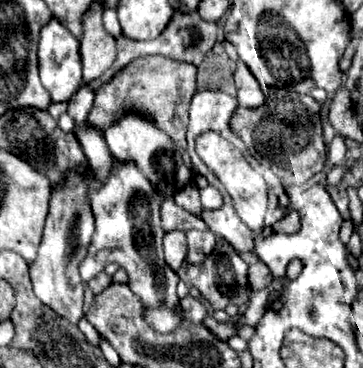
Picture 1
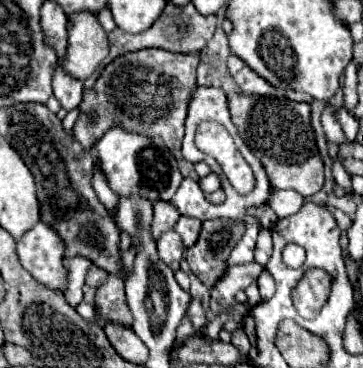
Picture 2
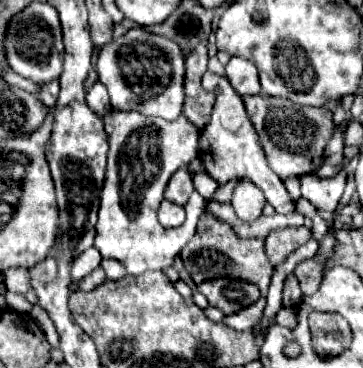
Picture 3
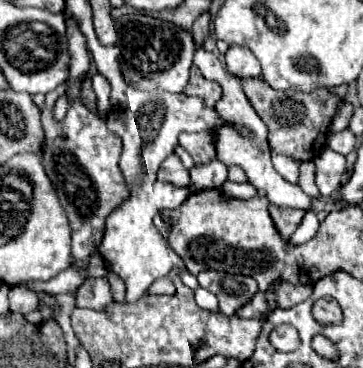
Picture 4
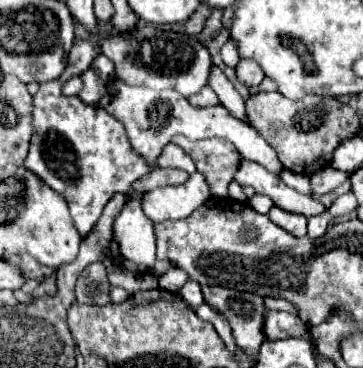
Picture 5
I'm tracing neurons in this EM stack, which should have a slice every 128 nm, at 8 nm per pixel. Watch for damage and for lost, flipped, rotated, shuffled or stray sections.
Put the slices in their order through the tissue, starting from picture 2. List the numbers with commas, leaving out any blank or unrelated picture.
2, 1, 3, 4, 5

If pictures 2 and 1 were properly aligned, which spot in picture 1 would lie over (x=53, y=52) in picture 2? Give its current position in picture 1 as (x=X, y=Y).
(x=56, y=62)

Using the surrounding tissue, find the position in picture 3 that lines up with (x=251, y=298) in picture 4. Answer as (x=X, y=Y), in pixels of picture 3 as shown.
(x=255, y=311)

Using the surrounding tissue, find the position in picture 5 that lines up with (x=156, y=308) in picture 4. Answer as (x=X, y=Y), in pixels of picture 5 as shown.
(x=152, y=295)

